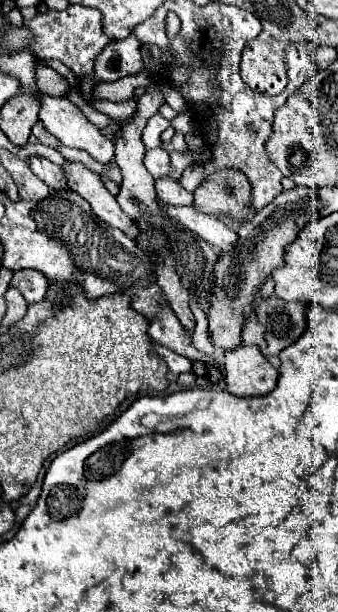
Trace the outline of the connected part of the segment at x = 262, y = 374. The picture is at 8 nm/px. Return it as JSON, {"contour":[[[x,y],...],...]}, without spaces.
{"contour":[[[239,345],[225,353],[227,391],[239,397],[267,395],[277,383],[279,371],[257,345]]]}

